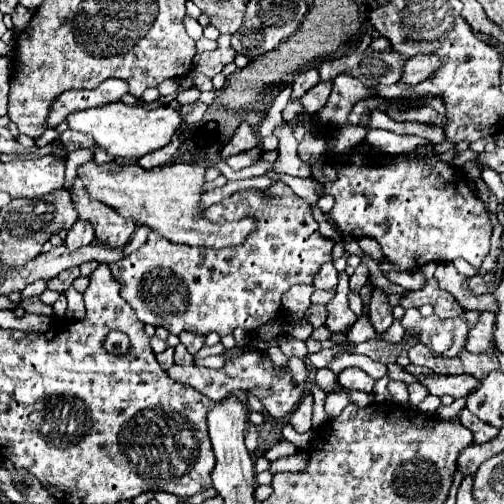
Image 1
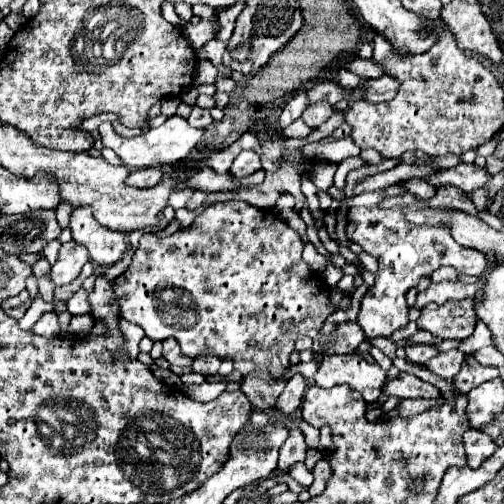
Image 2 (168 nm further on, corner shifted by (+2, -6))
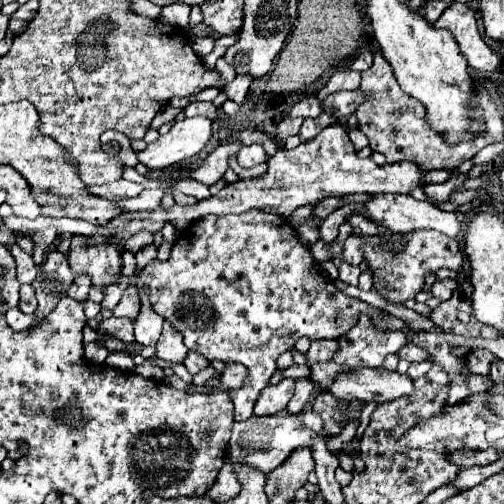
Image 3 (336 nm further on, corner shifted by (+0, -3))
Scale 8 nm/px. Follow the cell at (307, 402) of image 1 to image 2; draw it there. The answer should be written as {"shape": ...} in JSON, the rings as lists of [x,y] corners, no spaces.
{"shape":[[[291,430],[289,438],[285,440],[285,444],[281,446],[281,452],[279,452],[277,474],[287,474],[289,468],[295,462],[303,462],[305,456],[307,456],[307,444],[303,442],[303,434],[299,434],[299,430]]]}

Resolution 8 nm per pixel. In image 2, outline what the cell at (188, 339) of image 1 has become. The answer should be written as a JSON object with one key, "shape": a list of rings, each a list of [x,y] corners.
{"shape":[[[175,338],[163,340],[163,352],[161,352],[161,356],[163,356],[169,364],[191,366],[191,358],[183,358],[183,354],[181,354],[181,350],[179,350],[179,342],[175,342]]]}

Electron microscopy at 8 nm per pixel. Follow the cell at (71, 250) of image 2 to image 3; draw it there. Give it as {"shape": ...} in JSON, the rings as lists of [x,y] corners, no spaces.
{"shape":[[[55,249],[49,253],[47,263],[43,265],[43,269],[39,269],[35,281],[33,281],[33,289],[39,301],[39,307],[35,311],[37,321],[43,321],[43,317],[53,311],[55,303],[65,295],[65,289],[69,287],[69,283],[73,283],[75,275],[67,263],[67,257]]]}

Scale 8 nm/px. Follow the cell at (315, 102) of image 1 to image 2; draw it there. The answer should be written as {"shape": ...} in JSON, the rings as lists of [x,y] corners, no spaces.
{"shape":[[[317,102],[307,106],[307,110],[303,112],[301,120],[309,126],[309,128],[319,128],[329,116],[333,114],[333,108],[327,102]]]}

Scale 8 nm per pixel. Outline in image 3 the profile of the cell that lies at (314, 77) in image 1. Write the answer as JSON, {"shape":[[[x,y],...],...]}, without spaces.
{"shape":[[[283,117],[279,127],[277,127],[277,135],[281,141],[285,141],[289,135],[295,135],[299,133],[299,127],[301,127],[303,119],[301,117]]]}

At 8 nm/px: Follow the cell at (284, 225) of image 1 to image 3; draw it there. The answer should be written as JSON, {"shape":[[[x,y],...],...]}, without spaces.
{"shape":[[[245,211],[241,215],[207,215],[205,219],[197,221],[188,231],[181,233],[177,243],[171,249],[167,261],[153,259],[147,267],[137,273],[137,293],[141,295],[147,289],[147,297],[151,309],[159,313],[167,323],[171,323],[177,331],[183,333],[187,341],[187,349],[201,353],[209,361],[233,361],[243,363],[249,369],[249,377],[243,386],[237,390],[231,389],[230,399],[235,405],[235,421],[245,421],[253,415],[255,401],[259,399],[261,391],[269,385],[269,379],[277,371],[277,357],[287,349],[293,349],[299,337],[309,339],[337,339],[343,337],[359,319],[359,313],[367,313],[373,317],[375,325],[381,329],[403,329],[415,345],[427,349],[433,357],[433,365],[441,367],[451,382],[447,405],[461,403],[469,395],[487,393],[493,389],[493,381],[481,375],[466,377],[465,360],[451,355],[451,345],[435,333],[411,333],[407,325],[397,319],[379,313],[379,309],[353,299],[345,297],[331,279],[323,277],[319,267],[315,267],[315,259],[311,251],[299,241],[297,231],[289,225],[289,221],[281,219],[279,215],[263,213],[263,211]]]}

